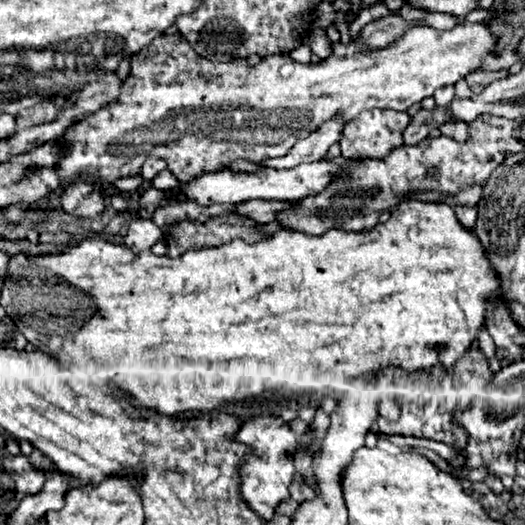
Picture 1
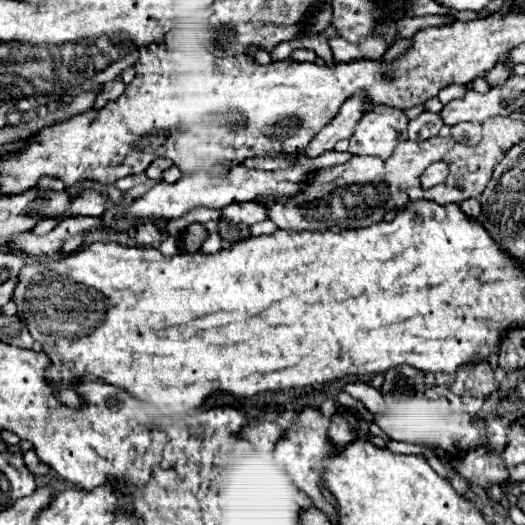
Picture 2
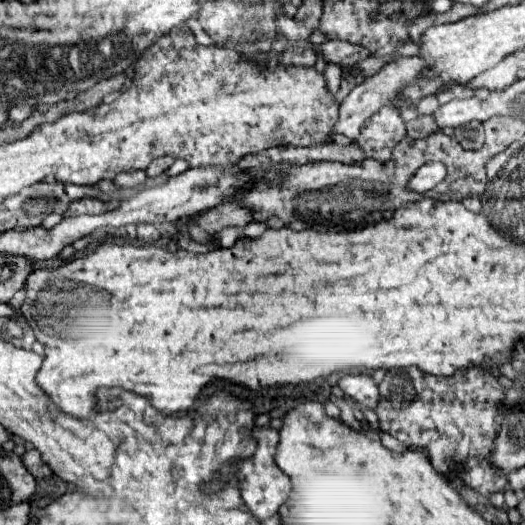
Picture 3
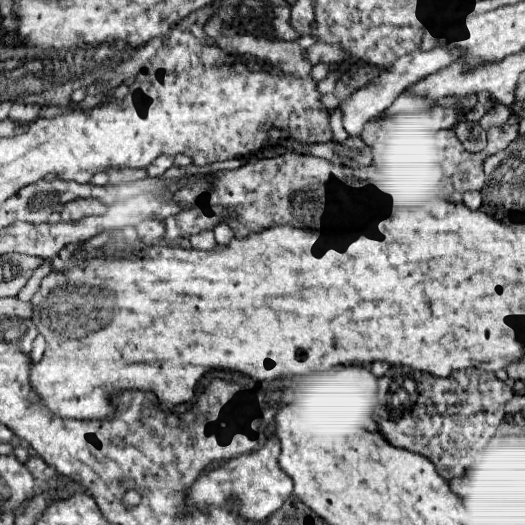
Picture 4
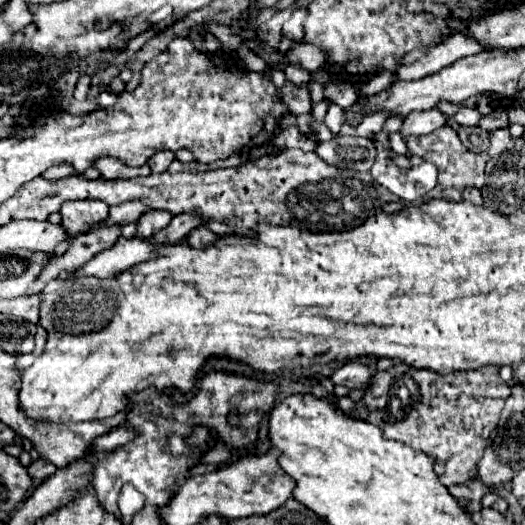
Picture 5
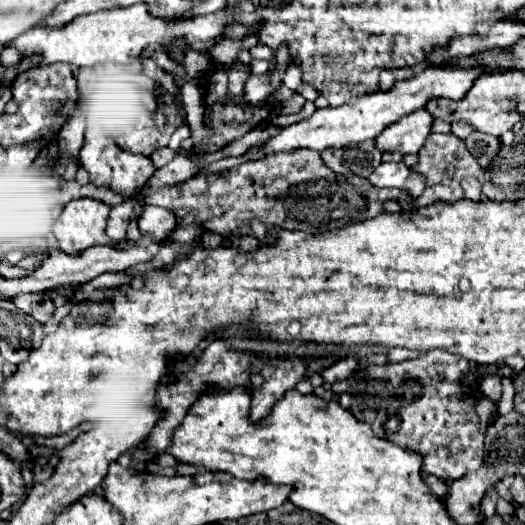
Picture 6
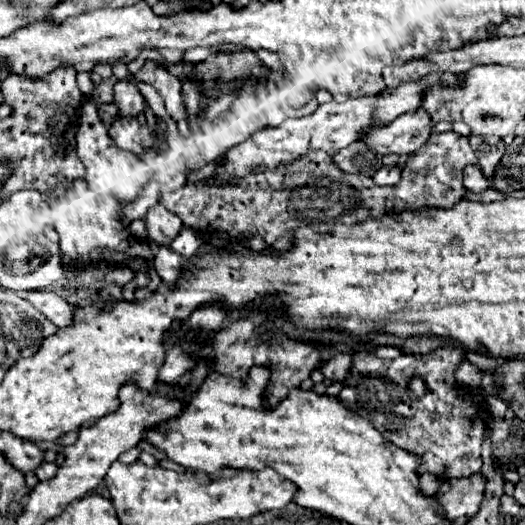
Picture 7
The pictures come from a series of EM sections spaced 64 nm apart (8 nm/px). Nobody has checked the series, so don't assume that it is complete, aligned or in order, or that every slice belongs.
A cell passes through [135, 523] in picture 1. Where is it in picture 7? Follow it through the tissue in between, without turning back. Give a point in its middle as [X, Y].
[92, 523]

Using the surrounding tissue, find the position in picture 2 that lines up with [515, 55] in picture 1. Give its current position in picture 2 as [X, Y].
[520, 55]

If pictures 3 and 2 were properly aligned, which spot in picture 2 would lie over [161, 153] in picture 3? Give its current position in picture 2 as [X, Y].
[161, 153]

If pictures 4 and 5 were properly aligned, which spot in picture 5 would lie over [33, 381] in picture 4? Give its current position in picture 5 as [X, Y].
[33, 381]

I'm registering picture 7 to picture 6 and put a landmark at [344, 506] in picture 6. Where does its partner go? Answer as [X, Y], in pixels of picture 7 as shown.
[348, 504]

